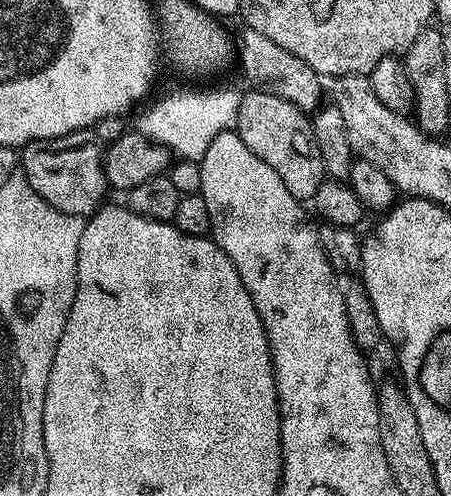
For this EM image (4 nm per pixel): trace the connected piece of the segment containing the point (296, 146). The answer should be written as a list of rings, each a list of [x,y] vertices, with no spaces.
[[[250,91],[254,92],[246,97],[243,95],[238,102],[236,131],[239,138],[252,154],[256,154],[256,158],[260,158],[260,162],[276,170],[280,182],[284,182],[284,190],[288,190],[292,198],[300,202],[313,201],[316,190],[320,190],[327,175],[320,158],[320,146],[314,141],[311,117],[275,92]]]

